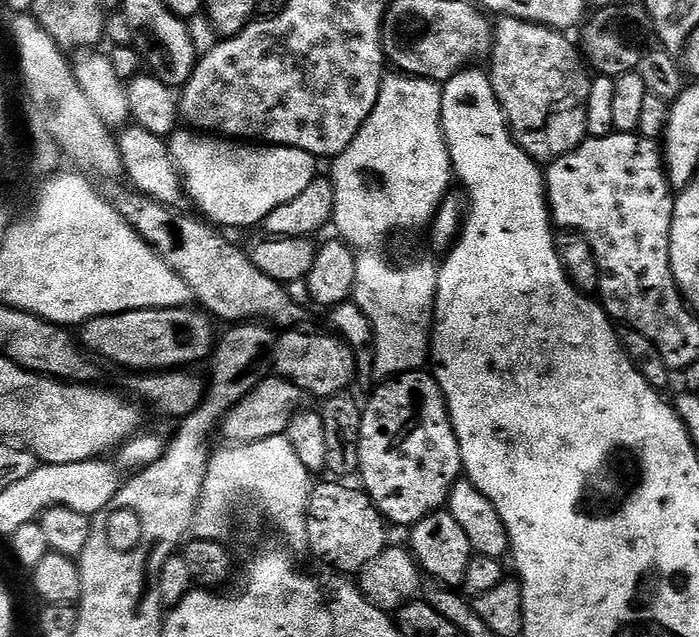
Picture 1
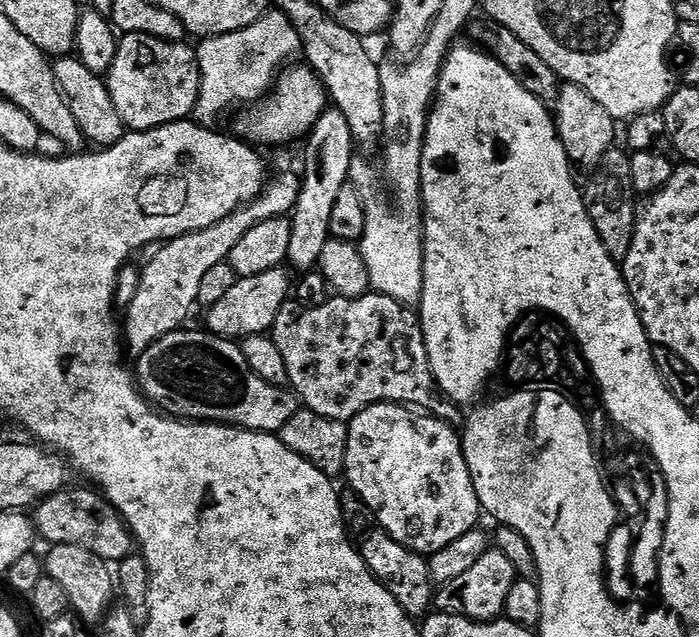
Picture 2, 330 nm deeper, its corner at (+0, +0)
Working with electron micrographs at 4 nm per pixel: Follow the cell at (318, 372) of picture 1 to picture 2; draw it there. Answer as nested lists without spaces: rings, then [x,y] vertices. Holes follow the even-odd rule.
[[[367,294],[358,299],[329,298],[322,306],[297,311],[297,316],[291,316],[290,312],[288,310],[281,312],[279,318],[276,319],[276,325],[272,327],[270,335],[272,341],[278,346],[278,350],[282,350],[282,362],[286,362],[286,374],[288,375],[291,391],[299,397],[303,407],[304,404],[308,407],[307,411],[309,413],[324,416],[327,420],[350,422],[355,416],[362,414],[362,410],[366,410],[375,404],[399,404],[409,410],[432,410],[432,407],[435,406],[438,389],[435,380],[432,378],[420,317],[411,307],[404,307],[394,298]]]

